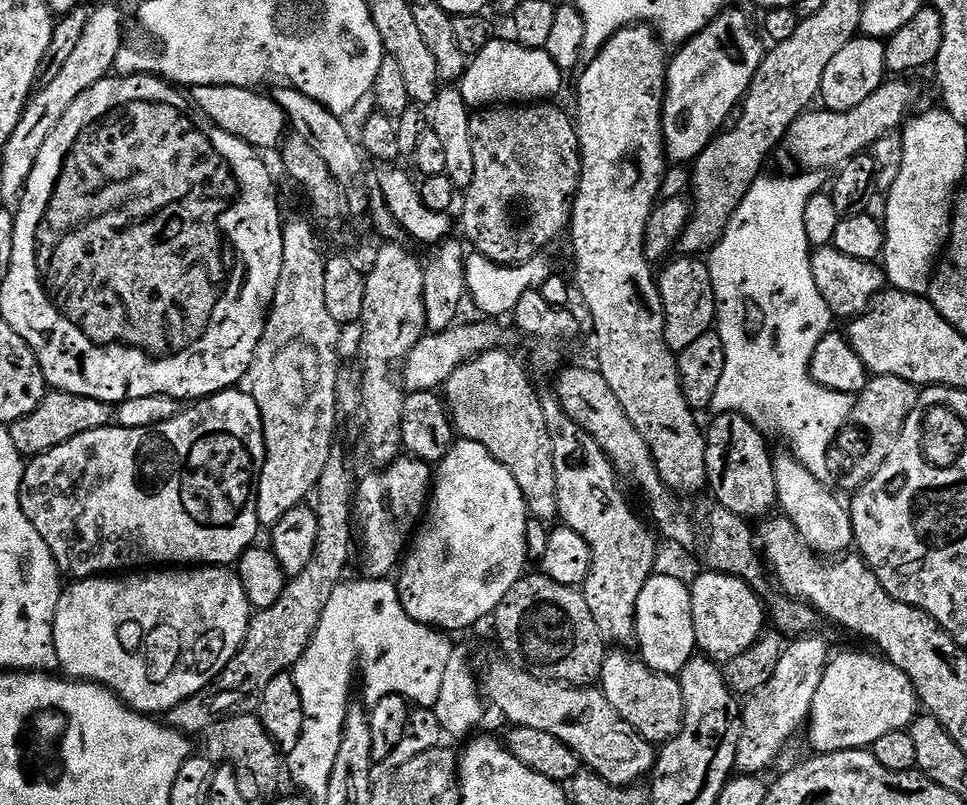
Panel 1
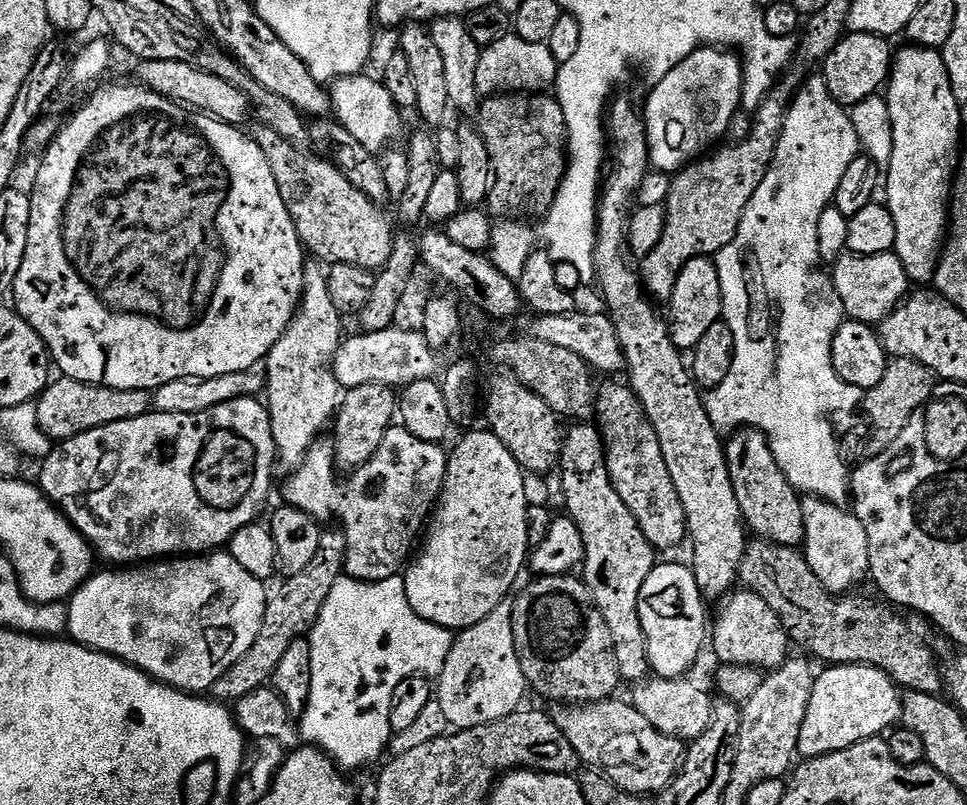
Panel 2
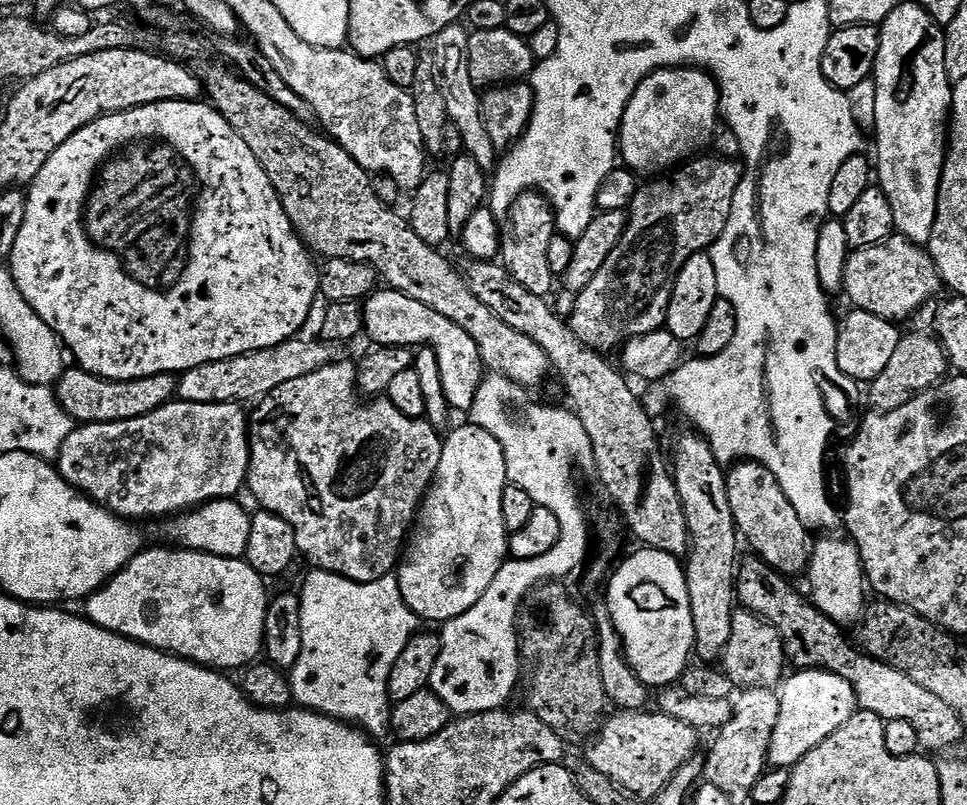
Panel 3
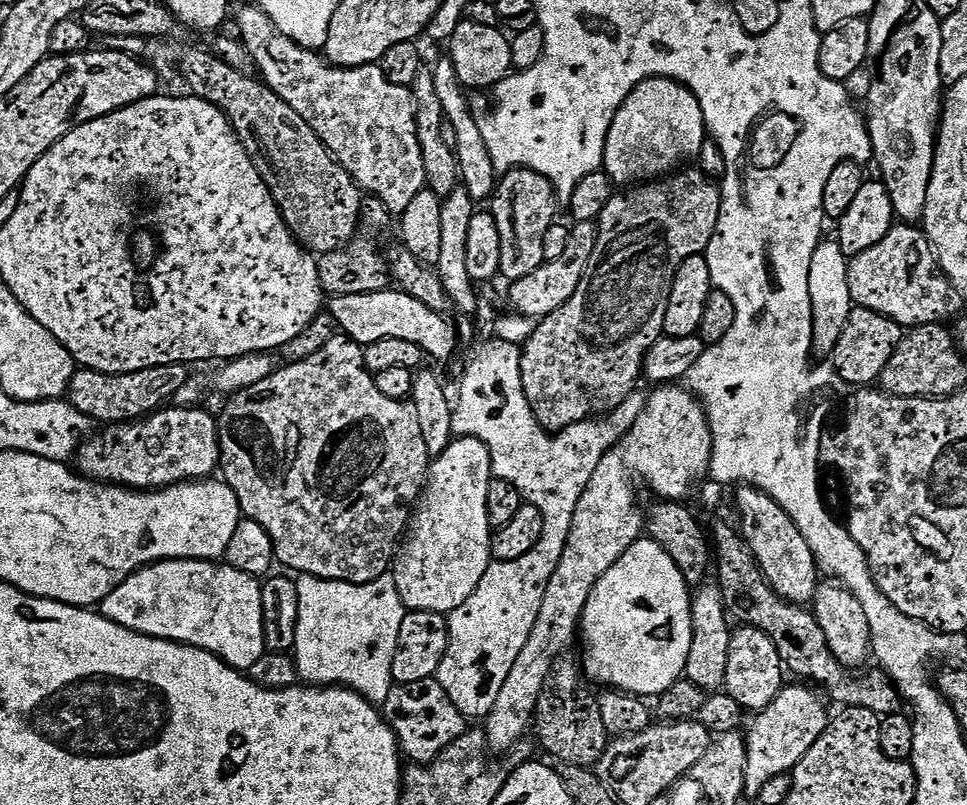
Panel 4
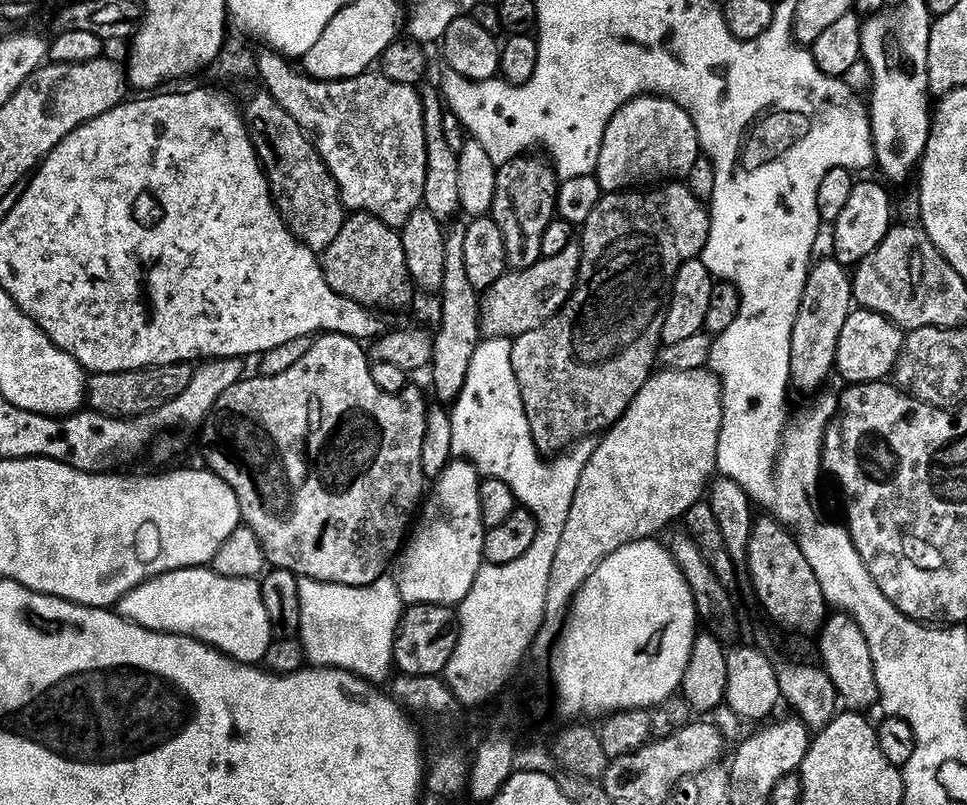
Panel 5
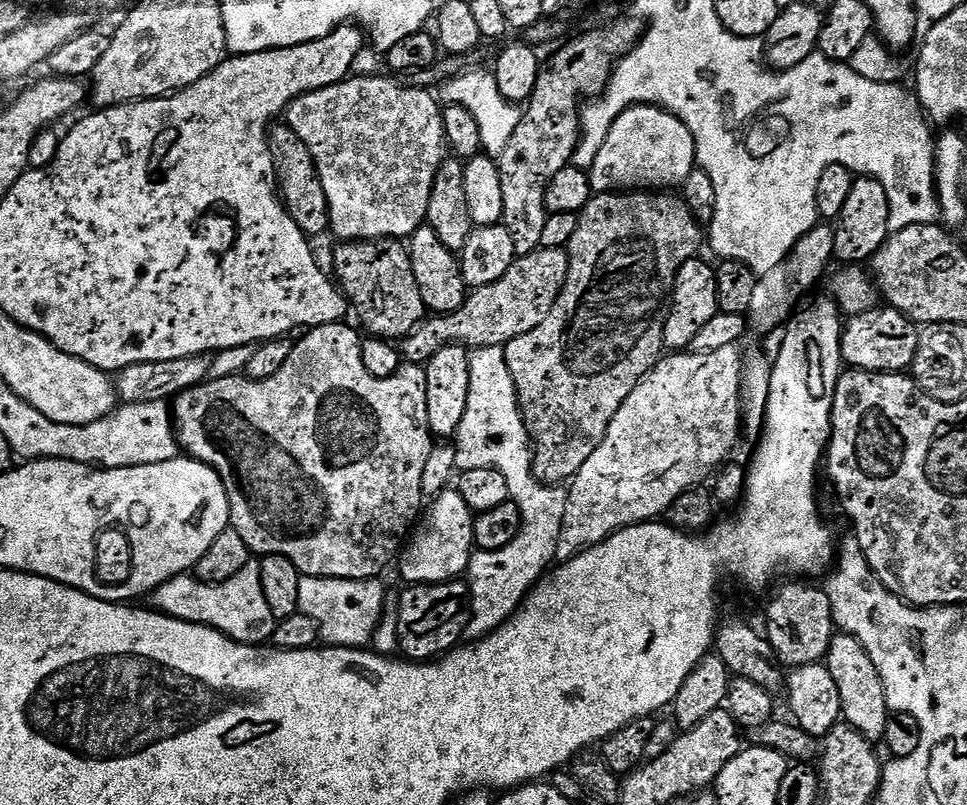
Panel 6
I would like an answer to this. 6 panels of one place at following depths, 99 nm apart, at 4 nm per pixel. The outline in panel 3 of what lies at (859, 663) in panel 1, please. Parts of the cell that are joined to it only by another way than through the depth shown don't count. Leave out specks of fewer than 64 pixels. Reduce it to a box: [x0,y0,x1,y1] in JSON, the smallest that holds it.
[768,671,858,769]

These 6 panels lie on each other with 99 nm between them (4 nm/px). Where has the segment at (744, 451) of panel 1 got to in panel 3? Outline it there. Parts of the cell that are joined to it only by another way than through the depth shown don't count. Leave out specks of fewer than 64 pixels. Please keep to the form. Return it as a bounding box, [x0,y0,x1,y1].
[727,462,810,578]

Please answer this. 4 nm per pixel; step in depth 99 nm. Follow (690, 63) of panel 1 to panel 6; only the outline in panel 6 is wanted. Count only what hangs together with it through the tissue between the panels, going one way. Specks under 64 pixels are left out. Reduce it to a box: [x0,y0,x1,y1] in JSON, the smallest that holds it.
[588,106,696,193]

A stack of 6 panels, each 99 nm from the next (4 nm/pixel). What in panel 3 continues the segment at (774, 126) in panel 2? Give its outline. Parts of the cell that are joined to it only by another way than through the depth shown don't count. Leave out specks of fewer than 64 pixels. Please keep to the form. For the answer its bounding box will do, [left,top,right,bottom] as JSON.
[570,159,742,354]

